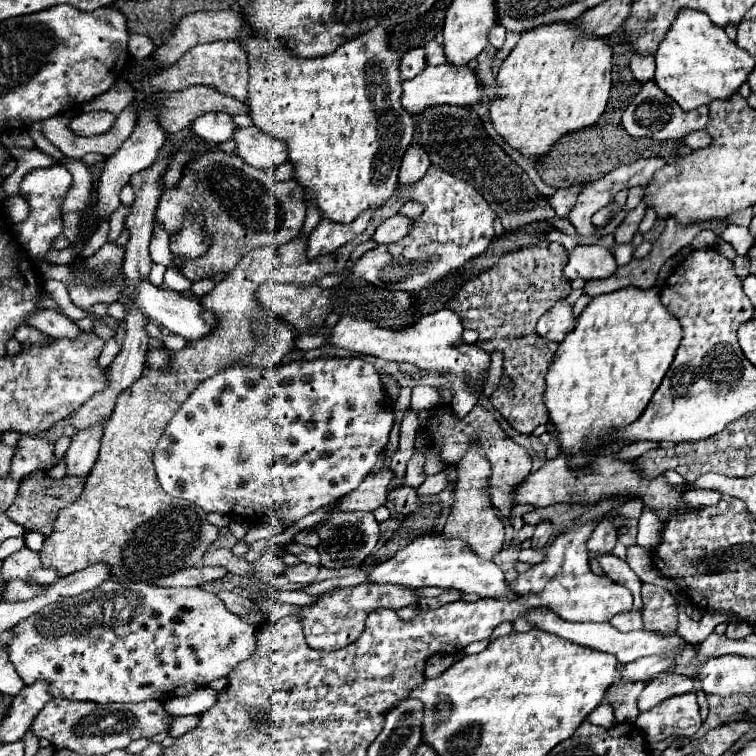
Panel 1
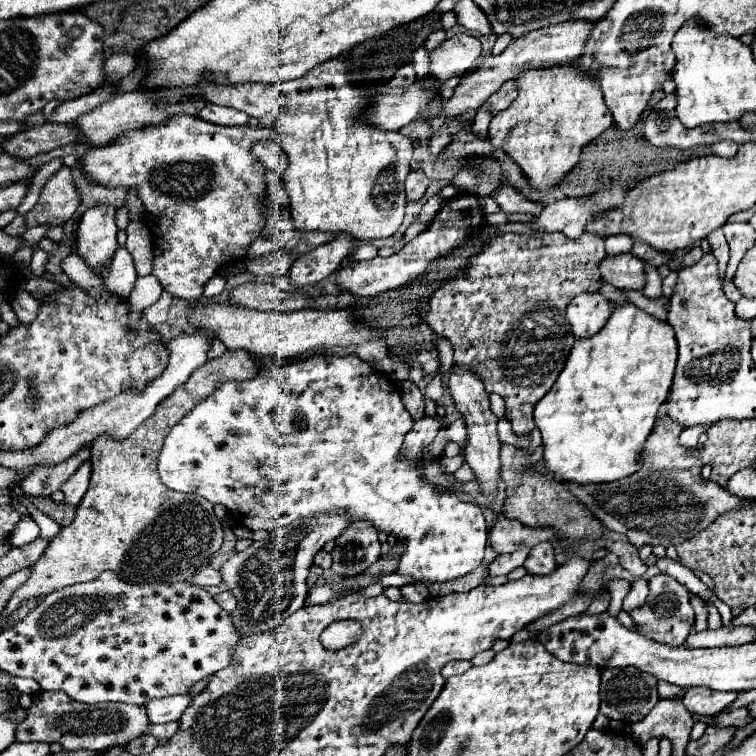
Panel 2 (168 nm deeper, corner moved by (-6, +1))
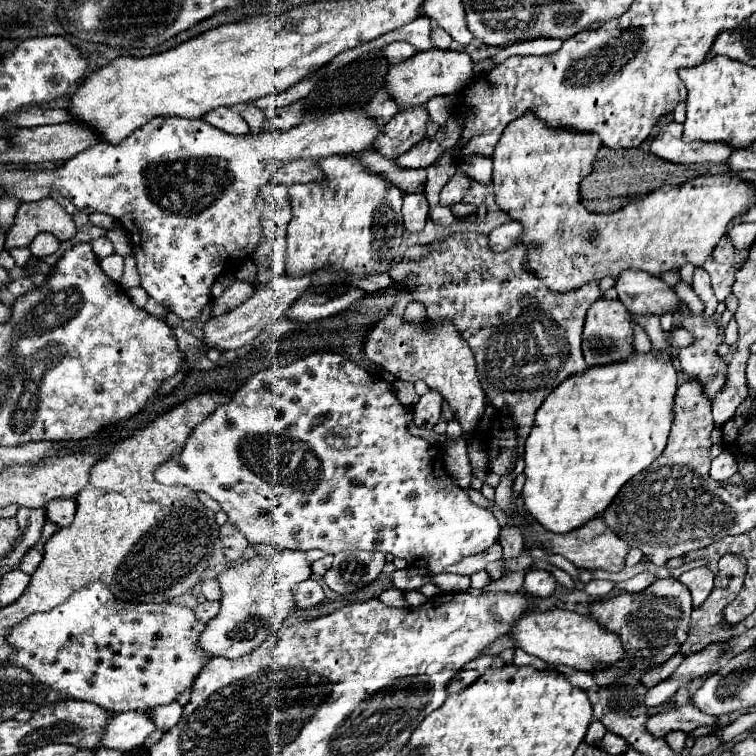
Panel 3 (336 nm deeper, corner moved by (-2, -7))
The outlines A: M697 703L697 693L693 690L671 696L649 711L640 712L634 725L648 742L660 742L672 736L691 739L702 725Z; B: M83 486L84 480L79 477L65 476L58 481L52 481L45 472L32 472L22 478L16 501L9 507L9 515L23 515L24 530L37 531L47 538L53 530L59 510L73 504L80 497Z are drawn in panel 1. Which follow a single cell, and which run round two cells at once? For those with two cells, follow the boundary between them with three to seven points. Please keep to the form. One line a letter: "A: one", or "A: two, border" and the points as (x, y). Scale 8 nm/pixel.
A: one
B: one

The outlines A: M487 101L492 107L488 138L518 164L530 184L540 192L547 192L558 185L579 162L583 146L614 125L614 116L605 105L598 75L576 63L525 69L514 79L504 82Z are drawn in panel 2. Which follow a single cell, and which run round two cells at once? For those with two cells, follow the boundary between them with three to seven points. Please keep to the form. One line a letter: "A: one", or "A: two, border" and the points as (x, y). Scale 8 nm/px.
A: two, border (514, 79), (515, 97), (506, 107), (492, 115)

